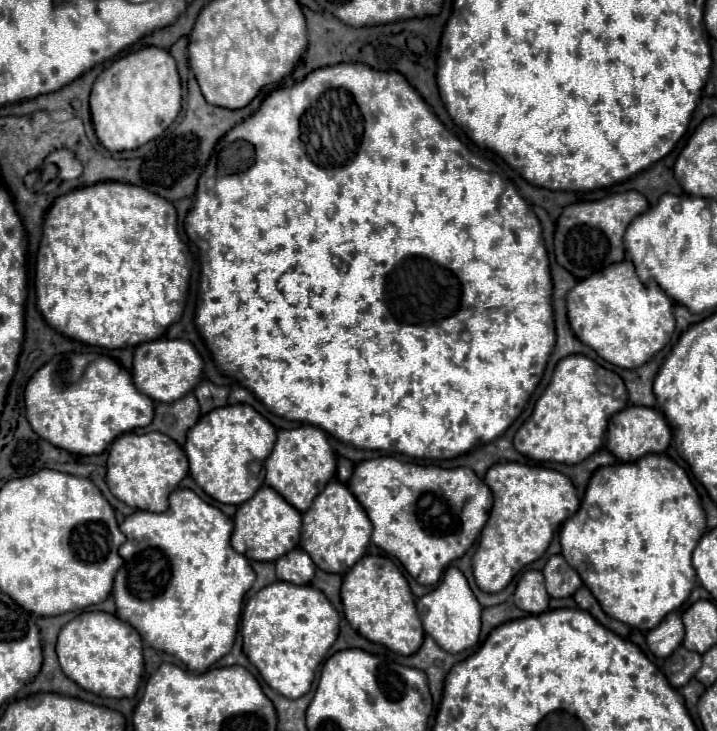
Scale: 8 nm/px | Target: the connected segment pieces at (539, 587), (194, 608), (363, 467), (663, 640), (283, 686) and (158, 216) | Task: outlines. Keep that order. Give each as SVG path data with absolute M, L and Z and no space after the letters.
M526 570L516 586L514 592L514 604L528 612L528 614L540 614L548 608L550 596L544 588L544 576L540 570Z
M176 488L172 494L170 494L170 506L166 512L146 512L146 510L136 510L134 514L126 516L126 520L120 524L120 530L126 534L126 542L122 544L120 548L120 556L124 560L124 564L120 566L120 570L116 572L116 578L114 578L114 588L112 588L112 598L116 602L116 616L124 622L128 622L130 626L134 626L138 630L138 634L142 636L142 640L156 648L156 650L162 650L162 652L168 652L172 656L176 656L178 660L183 662L187 669L196 670L196 672L206 672L214 662L218 662L222 656L226 656L234 644L234 636L236 636L236 628L238 628L238 620L240 620L240 612L242 612L242 602L244 602L244 596L246 592L250 590L250 586L254 584L256 580L256 574L250 566L250 562L246 560L246 556L234 552L234 548L230 546L230 534L232 534L232 520L222 514L220 508L216 508L214 504L208 504L204 502L198 494L194 494L192 490L188 488Z
M394 456L364 460L348 482L364 506L374 532L372 542L398 558L418 584L436 584L448 564L472 546L488 520L490 488L470 468L440 468L400 462Z
M678 612L666 614L664 620L646 634L648 648L658 658L670 656L682 644L682 638L684 638L684 624Z
M278 580L264 586L244 606L244 652L272 690L286 698L298 698L310 690L318 666L338 638L338 624L338 612L318 588Z
M98 182L92 186L76 188L64 196L58 196L54 204L50 206L44 220L44 234L42 234L42 242L36 256L36 304L42 316L46 318L46 322L58 332L62 332L64 336L90 346L102 346L102 348L128 348L128 346L138 346L146 340L158 340L168 330L168 326L174 324L178 316L182 314L184 306L180 306L180 302L188 292L188 280L190 280L188 246L178 236L176 208L172 206L172 202L160 198L158 194L152 194L146 188L140 188L134 184Z

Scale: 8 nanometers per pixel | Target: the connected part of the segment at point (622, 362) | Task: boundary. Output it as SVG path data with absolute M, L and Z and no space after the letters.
M622 260L618 264L610 264L610 268L604 268L602 272L594 272L594 276L588 276L586 280L580 280L568 294L568 320L578 336L580 342L594 348L604 360L608 360L614 366L622 368L636 368L644 362L648 362L658 350L662 350L672 332L674 332L674 306L678 302L670 300L658 284L642 284L634 272L634 264L630 260Z

